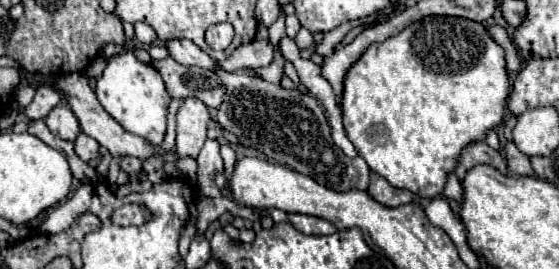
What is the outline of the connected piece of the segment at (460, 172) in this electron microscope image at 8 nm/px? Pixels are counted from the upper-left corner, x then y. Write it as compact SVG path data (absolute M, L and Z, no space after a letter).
M475 142L471 146L467 146L461 154L461 160L455 168L455 176L459 182L463 182L465 174L473 168L473 166L479 166L479 164L487 164L487 166L493 166L495 170L499 170L501 174L507 174L507 164L505 164L505 158L501 156L501 152L497 150L491 150L485 142Z

